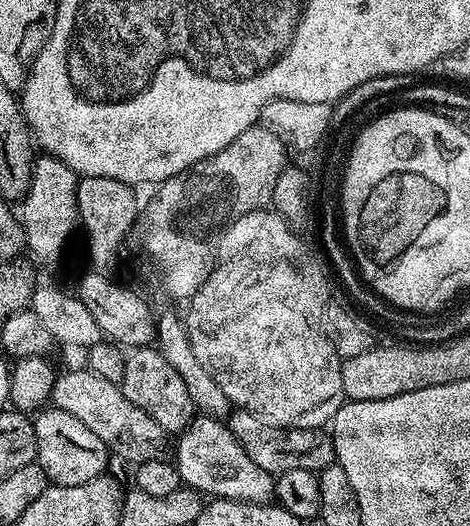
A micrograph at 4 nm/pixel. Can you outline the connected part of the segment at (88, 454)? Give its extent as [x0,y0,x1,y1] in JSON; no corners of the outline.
[33,408,108,485]

